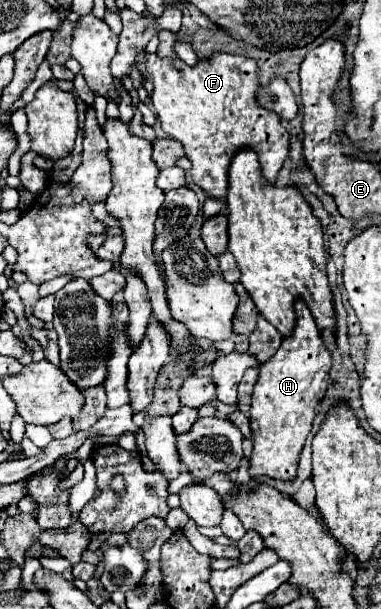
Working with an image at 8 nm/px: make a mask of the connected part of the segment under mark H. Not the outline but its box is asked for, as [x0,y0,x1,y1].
[249,300,331,480]

